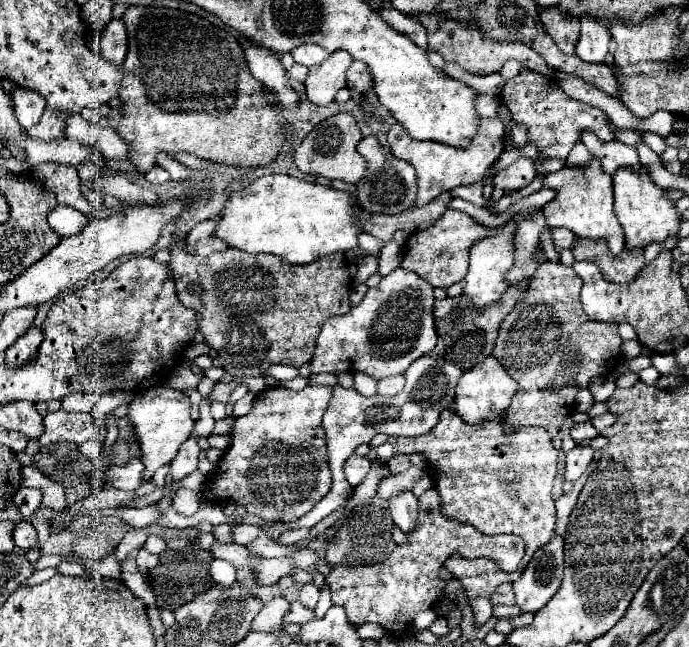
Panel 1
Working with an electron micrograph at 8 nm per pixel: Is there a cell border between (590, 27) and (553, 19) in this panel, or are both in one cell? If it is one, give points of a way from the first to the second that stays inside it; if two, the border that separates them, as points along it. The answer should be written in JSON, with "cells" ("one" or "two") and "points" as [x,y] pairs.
{"cells":"two","points":[[574,55],[575,46],[577,45],[577,40],[579,39],[580,34],[579,18]]}

